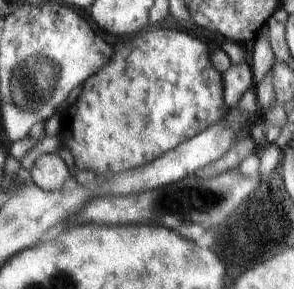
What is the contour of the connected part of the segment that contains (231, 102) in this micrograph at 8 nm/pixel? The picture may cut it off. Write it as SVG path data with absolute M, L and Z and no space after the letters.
M249 62L230 67L222 76L224 104L228 108L236 108L246 90L255 85Z

